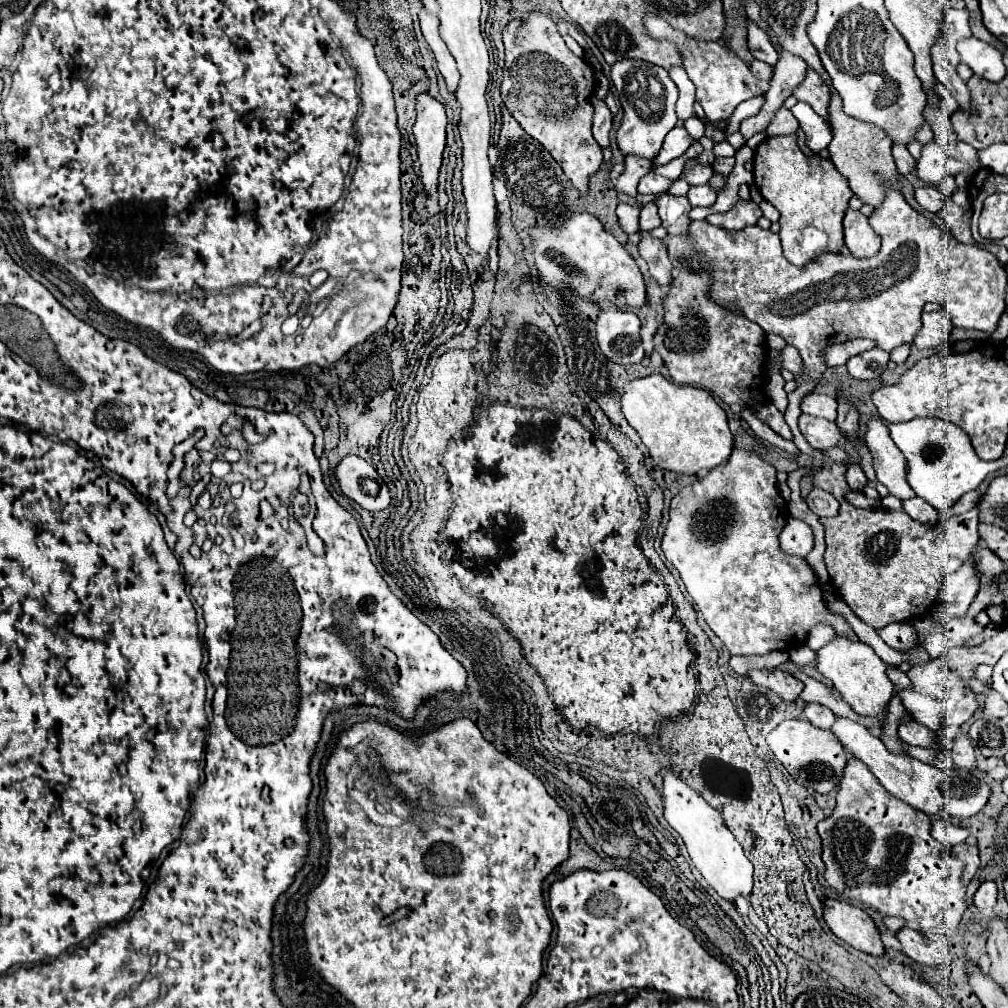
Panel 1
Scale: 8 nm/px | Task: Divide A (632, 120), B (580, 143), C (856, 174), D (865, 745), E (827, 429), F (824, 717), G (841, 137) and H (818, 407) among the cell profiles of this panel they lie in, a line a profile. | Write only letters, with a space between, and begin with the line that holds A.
A
B
C G
D
E
F
H

